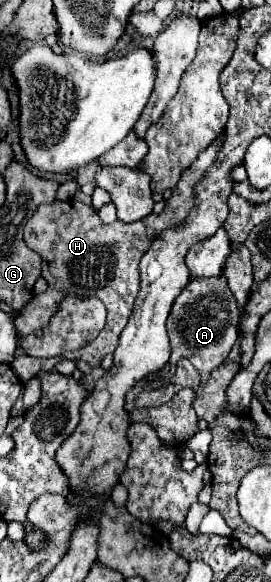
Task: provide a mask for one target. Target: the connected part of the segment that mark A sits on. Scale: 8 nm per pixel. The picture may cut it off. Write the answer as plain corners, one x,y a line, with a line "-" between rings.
210,277
210,279
194,279
190,281
184,291
176,297
172,311
166,321
166,329
170,335
170,363
178,363
180,357
188,357
190,363
198,369
202,385
208,381
212,369
220,367
234,343
238,341
238,321
240,321
240,307
228,289
226,277

